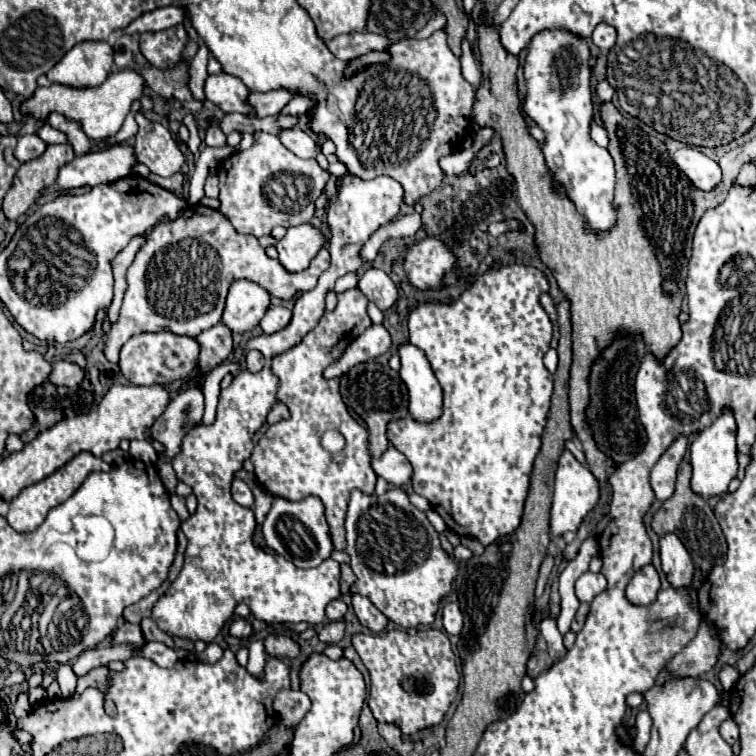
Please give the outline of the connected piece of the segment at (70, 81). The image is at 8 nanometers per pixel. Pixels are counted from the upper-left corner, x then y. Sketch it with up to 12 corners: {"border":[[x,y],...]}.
{"border":[[102,40],[76,44],[48,70],[66,86],[100,86],[112,70]]}

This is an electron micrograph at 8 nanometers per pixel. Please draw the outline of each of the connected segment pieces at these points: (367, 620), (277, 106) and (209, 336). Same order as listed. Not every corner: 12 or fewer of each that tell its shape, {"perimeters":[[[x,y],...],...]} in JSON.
{"perimeters":[[[366,596],[352,606],[364,628],[382,632],[388,618]],[[286,88],[266,94],[250,94],[256,114],[266,118],[278,114],[300,94]],[[222,322],[200,332],[202,376],[232,354],[232,332]]]}

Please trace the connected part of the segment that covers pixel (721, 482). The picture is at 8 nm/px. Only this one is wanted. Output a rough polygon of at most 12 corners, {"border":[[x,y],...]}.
{"border":[[726,408],[690,446],[692,490],[722,496],[738,472]]}

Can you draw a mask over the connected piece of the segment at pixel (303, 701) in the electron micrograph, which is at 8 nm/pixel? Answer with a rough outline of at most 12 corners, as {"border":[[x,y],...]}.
{"border":[[280,690],[274,710],[282,724],[296,726],[308,714],[310,698]]}

